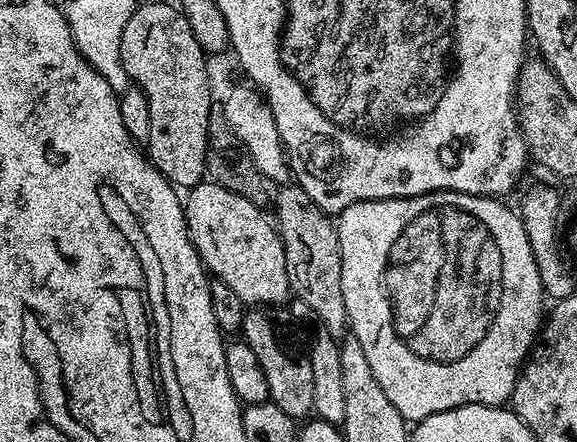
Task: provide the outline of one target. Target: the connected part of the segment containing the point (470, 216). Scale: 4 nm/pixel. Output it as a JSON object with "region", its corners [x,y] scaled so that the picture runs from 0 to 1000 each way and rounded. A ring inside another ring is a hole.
{"region":[[[756,428],[750,437],[735,437],[718,446],[666,446],[655,455],[619,455],[608,468],[596,473],[582,493],[581,507],[584,511],[584,529],[588,532],[588,550],[591,552],[591,656],[601,686],[601,713],[605,715],[610,760],[622,767],[622,785],[629,785],[629,796],[636,803],[636,821],[643,821],[643,839],[650,846],[650,857],[657,857],[657,876],[664,876],[664,887],[671,891],[671,903],[678,903],[678,912],[685,912],[685,930],[692,930],[692,939],[702,946],[704,955],[721,957],[740,948],[747,939],[754,939],[761,930],[775,930],[797,916],[873,919],[887,900],[899,837],[908,828],[938,751],[941,710],[948,699],[948,674],[945,654],[938,647],[938,633],[934,631],[934,604],[927,595],[927,577],[920,568],[920,550],[913,541],[910,507],[891,475],[887,482],[868,455],[873,452],[863,450],[854,441],[834,446],[827,437],[797,437],[787,428]]]}

